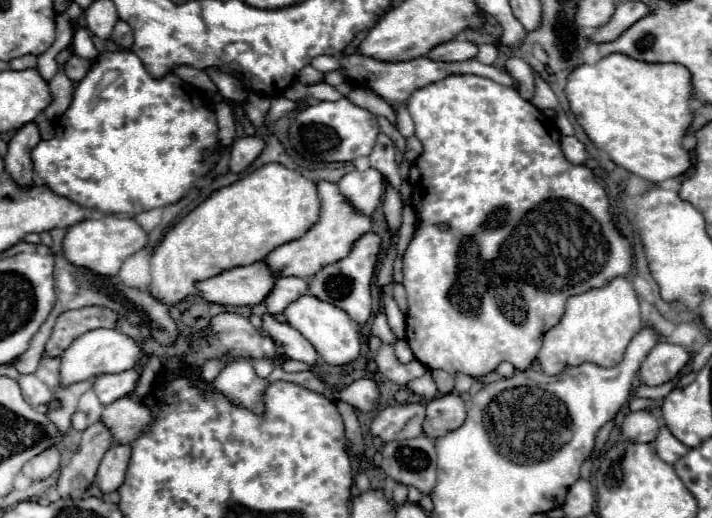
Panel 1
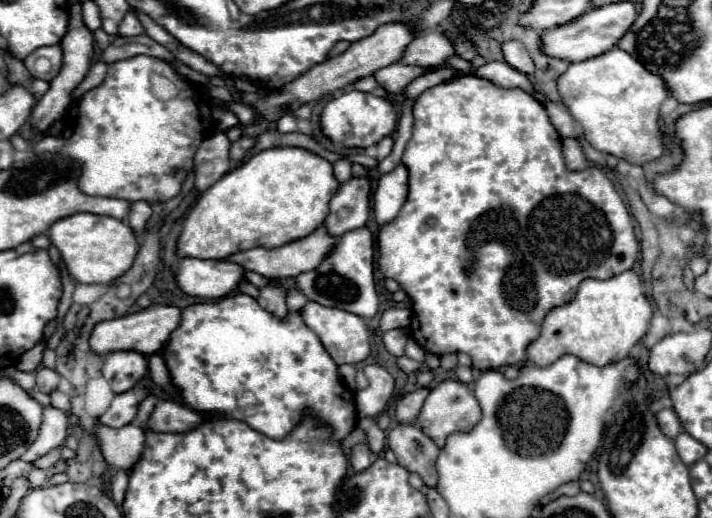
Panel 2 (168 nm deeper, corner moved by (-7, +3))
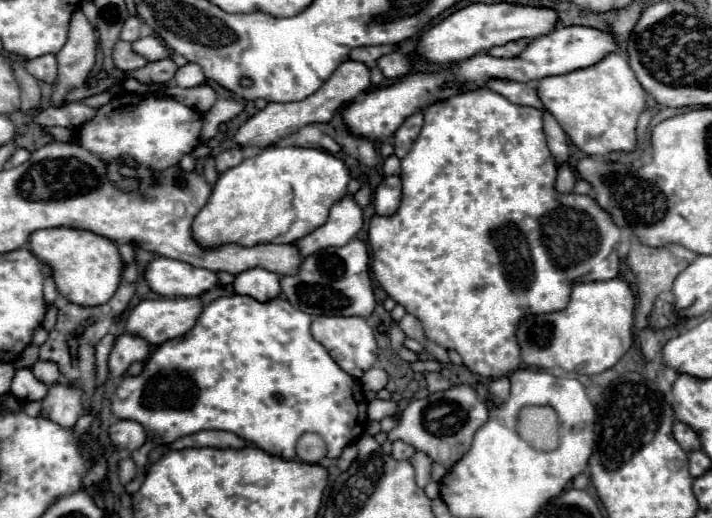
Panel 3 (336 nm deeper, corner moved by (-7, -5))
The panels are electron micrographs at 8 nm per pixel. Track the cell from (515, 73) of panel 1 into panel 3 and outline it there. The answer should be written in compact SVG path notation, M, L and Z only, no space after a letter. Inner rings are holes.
M519 39L519 41L513 41L513 43L507 43L507 45L499 45L499 47L493 47L489 49L487 53L493 55L493 57L517 57L525 47L529 45L529 39Z

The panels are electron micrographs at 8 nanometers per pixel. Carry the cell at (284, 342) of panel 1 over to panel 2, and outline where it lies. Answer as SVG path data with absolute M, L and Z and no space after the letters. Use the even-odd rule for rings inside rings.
M277 281L277 283L271 283L267 285L265 289L259 291L259 299L257 303L269 311L271 315L275 315L277 319L285 319L287 317L287 305L285 305L285 289L283 285Z

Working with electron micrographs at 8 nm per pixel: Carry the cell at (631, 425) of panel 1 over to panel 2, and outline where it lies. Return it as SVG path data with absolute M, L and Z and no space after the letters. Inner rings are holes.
M661 409L657 415L657 423L659 423L659 429L663 431L665 437L669 439L675 439L679 433L681 433L681 425L679 425L679 417L675 415L673 409Z

